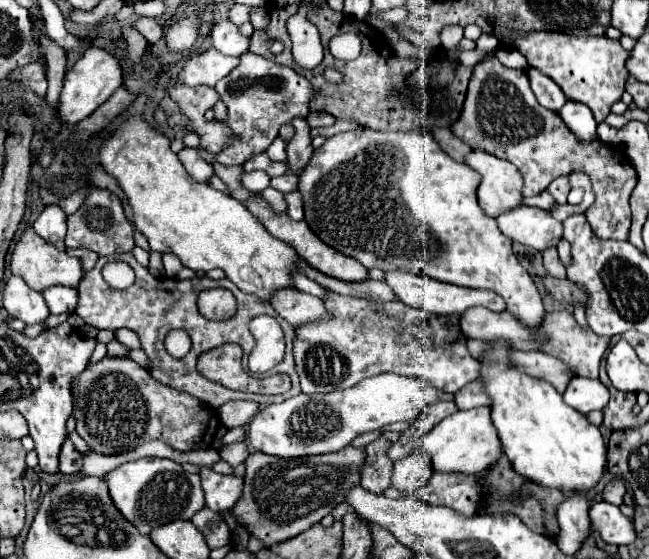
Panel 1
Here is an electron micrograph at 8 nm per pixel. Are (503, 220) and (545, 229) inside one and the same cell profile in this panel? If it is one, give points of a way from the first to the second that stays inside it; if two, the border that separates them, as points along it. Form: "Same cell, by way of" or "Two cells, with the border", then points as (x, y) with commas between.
Same cell, by way of (525, 221)

